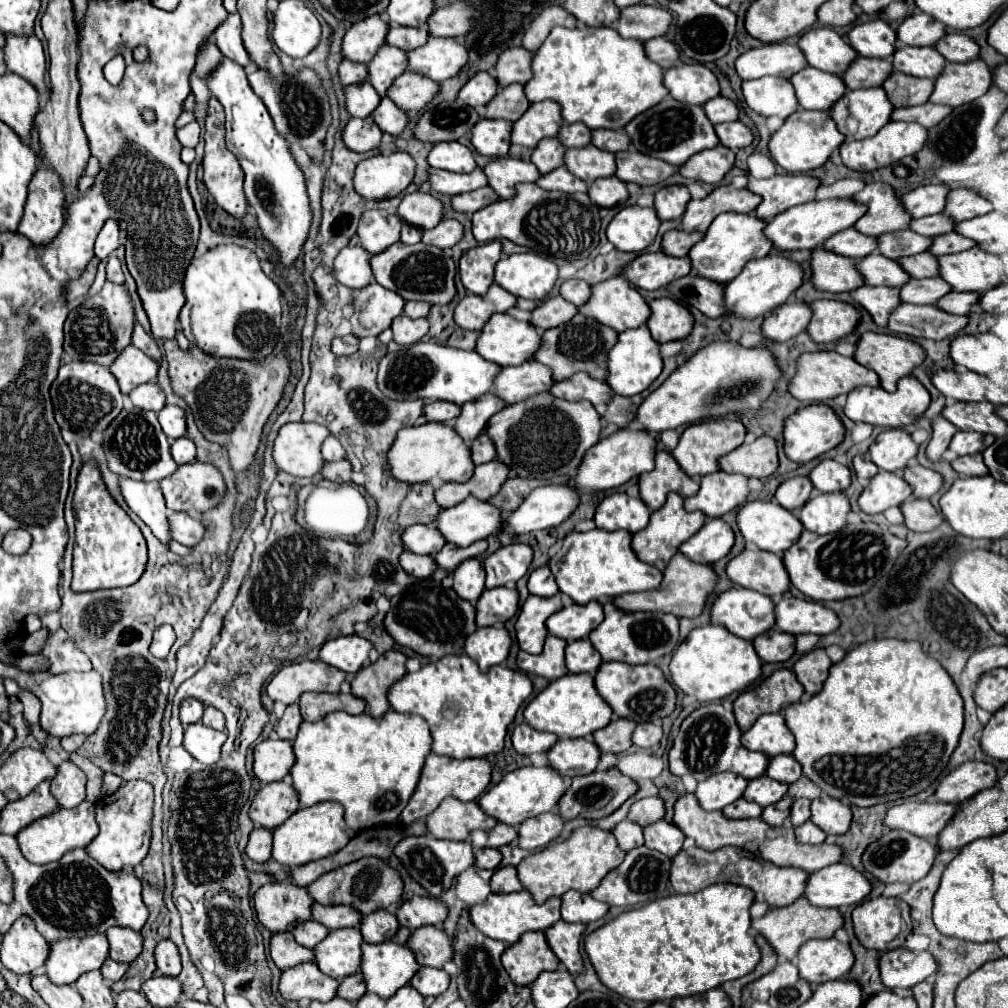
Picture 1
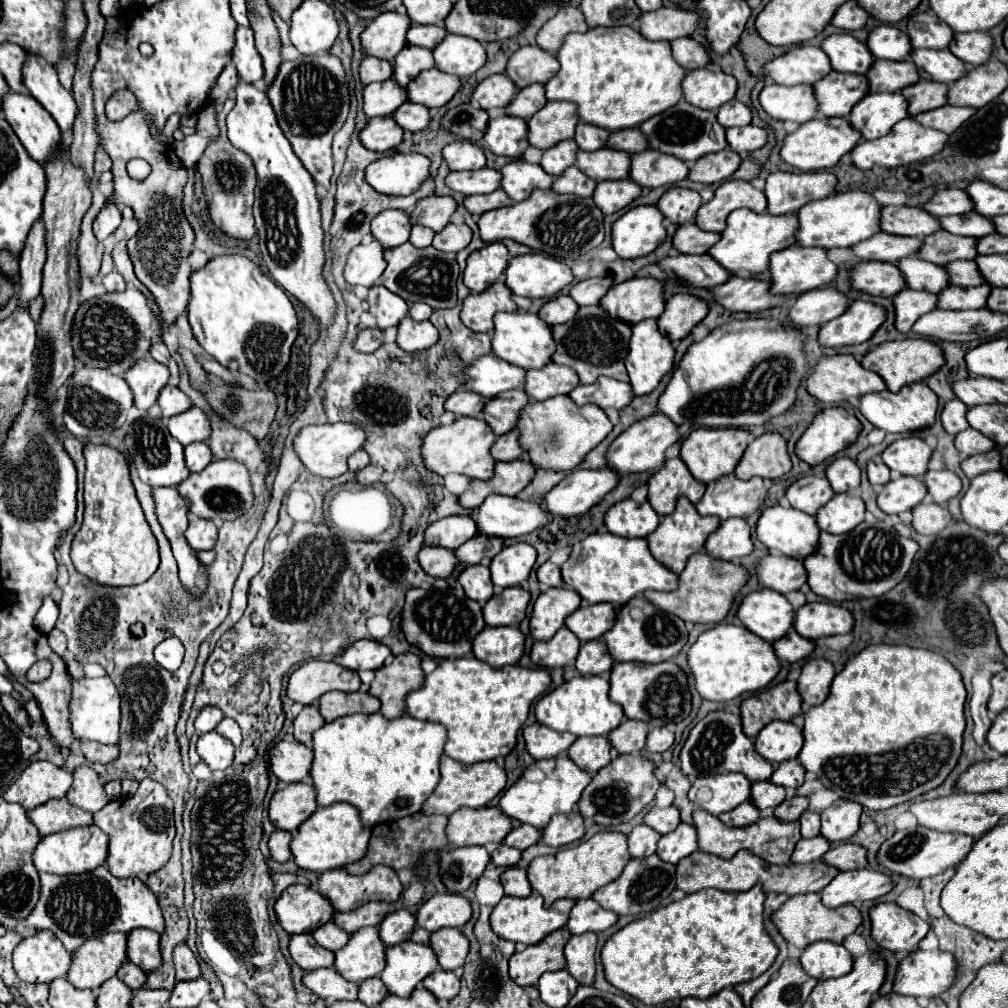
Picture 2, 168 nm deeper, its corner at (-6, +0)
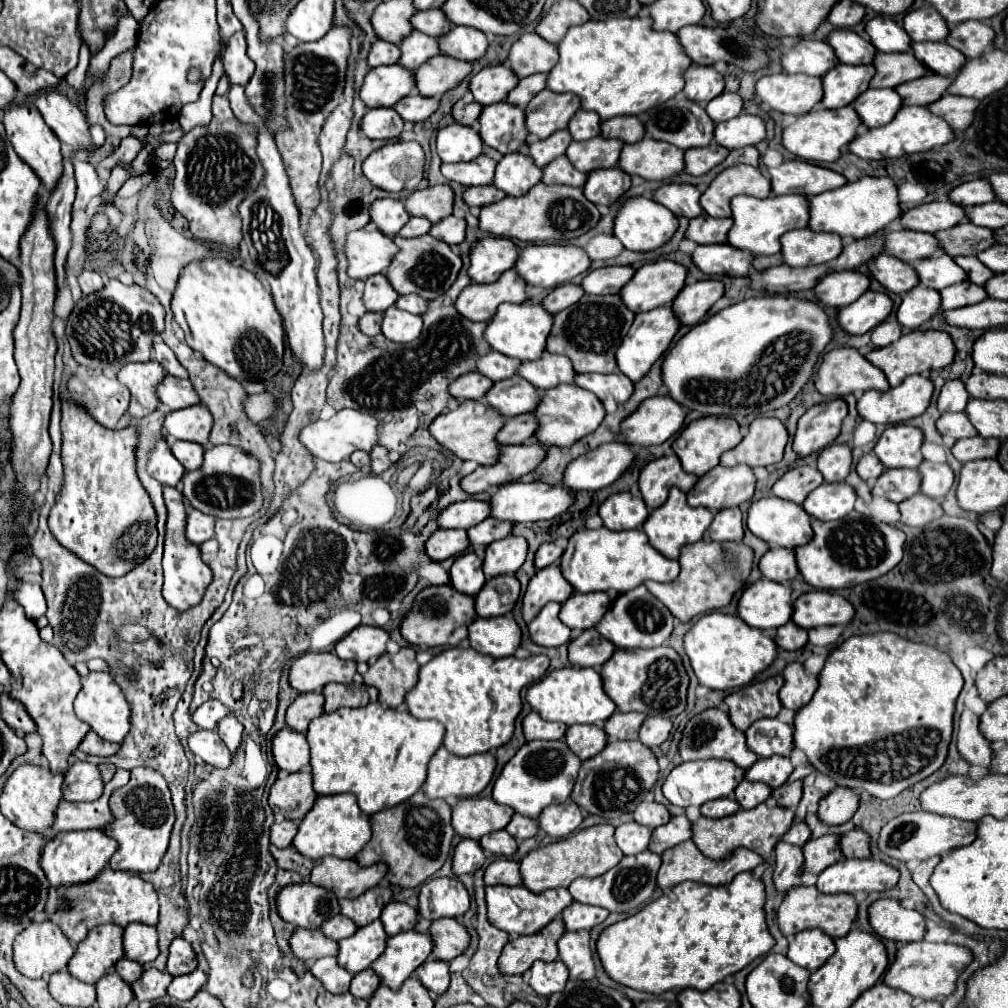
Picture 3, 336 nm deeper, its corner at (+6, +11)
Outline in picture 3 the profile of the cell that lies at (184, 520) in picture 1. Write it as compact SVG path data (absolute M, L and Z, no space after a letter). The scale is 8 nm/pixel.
M192 509L188 513L188 523L186 523L186 537L190 543L200 545L208 539L214 537L214 519L206 513L200 513Z

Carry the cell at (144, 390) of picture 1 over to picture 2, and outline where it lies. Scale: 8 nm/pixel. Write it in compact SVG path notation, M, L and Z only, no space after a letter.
M166 386L158 396L158 406L162 408L164 418L172 418L176 414L182 414L192 408L192 400L178 388L178 386Z

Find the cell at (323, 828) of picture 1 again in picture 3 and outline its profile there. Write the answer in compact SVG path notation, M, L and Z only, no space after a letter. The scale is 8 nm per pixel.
M324 795L318 797L314 807L298 825L298 833L292 841L296 851L312 861L334 855L340 859L354 859L354 855L370 841L372 829L368 815L364 815L352 795Z

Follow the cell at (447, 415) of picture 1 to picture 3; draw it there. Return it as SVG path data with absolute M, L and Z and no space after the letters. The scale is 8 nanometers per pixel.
M472 371L472 373L460 375L456 381L452 381L448 391L454 399L482 399L492 385L494 383L488 377L484 377L478 371Z

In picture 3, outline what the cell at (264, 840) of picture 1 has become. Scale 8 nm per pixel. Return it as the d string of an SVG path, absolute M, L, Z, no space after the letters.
M282 821L282 823L274 823L270 827L270 843L276 847L288 847L296 835L298 825L294 821Z

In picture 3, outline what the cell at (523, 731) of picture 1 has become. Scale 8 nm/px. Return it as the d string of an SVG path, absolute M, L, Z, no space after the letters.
M530 711L522 721L522 733L526 741L536 739L562 739L566 733L566 725L562 723L550 723L542 719L536 711Z

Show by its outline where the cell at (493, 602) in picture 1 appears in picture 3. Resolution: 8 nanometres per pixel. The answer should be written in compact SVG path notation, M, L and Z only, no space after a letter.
M500 575L486 581L476 595L476 613L480 617L498 617L514 609L520 595L520 581L514 575Z

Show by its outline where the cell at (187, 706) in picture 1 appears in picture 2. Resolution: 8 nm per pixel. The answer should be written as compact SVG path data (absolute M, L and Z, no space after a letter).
M206 706L202 708L202 712L198 714L196 718L196 730L200 732L210 732L218 726L218 722L224 718L224 714L218 710L218 708L212 708L212 706Z

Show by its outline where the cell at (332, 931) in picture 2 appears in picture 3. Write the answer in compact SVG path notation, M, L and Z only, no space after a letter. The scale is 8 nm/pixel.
M336 915L336 917L332 917L332 921L324 921L324 925L320 925L320 931L326 937L334 939L334 941L340 941L344 937L350 937L356 929L358 927L348 917L344 917L344 915Z

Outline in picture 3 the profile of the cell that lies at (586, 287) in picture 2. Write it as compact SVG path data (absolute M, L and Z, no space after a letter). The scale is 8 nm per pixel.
M600 267L592 269L582 277L580 287L586 295L608 295L618 293L618 289L630 281L634 275L632 267Z

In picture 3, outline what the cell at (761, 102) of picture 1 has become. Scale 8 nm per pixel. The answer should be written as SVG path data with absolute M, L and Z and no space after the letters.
M764 75L756 83L756 97L774 111L804 115L820 103L822 81L810 75Z

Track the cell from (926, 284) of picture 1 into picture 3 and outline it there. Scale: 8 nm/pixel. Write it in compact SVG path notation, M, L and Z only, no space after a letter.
M962 281L962 283L956 283L956 285L942 289L940 297L942 297L942 309L956 309L956 307L980 303L988 297L988 293L980 285L972 285L970 281Z

